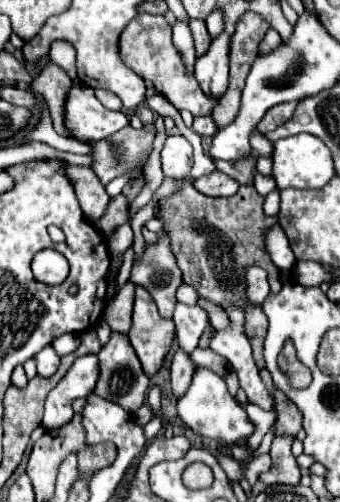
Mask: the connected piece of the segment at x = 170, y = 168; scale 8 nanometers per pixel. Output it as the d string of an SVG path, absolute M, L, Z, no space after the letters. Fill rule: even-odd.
M176 134L168 136L162 150L162 170L168 178L186 178L192 168L192 146L190 142Z

